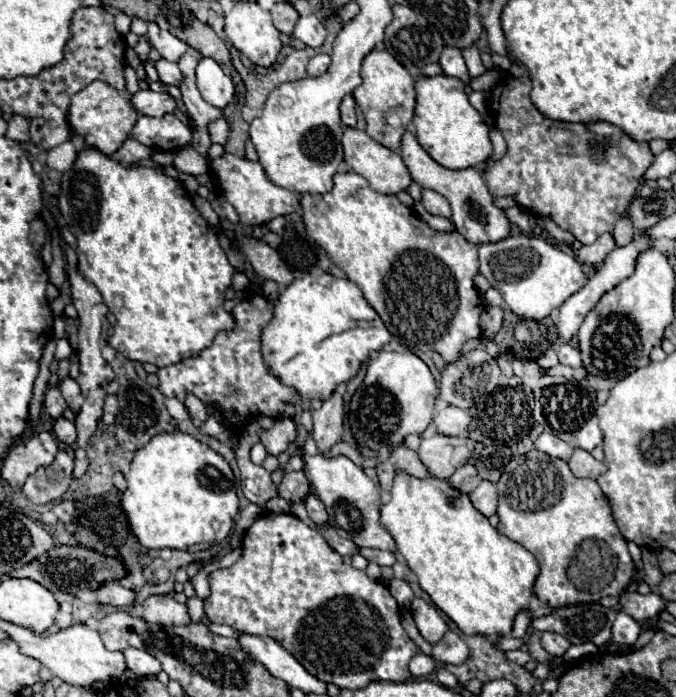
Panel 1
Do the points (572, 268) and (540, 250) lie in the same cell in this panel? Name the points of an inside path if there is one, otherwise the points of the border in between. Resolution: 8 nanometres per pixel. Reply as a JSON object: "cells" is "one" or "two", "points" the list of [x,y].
{"cells":"one","points":[[556,258]]}

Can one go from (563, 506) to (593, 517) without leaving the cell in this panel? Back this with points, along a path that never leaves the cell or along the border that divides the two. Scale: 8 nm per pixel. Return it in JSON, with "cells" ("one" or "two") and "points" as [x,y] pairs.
{"cells":"one","points":[[579,505]]}

